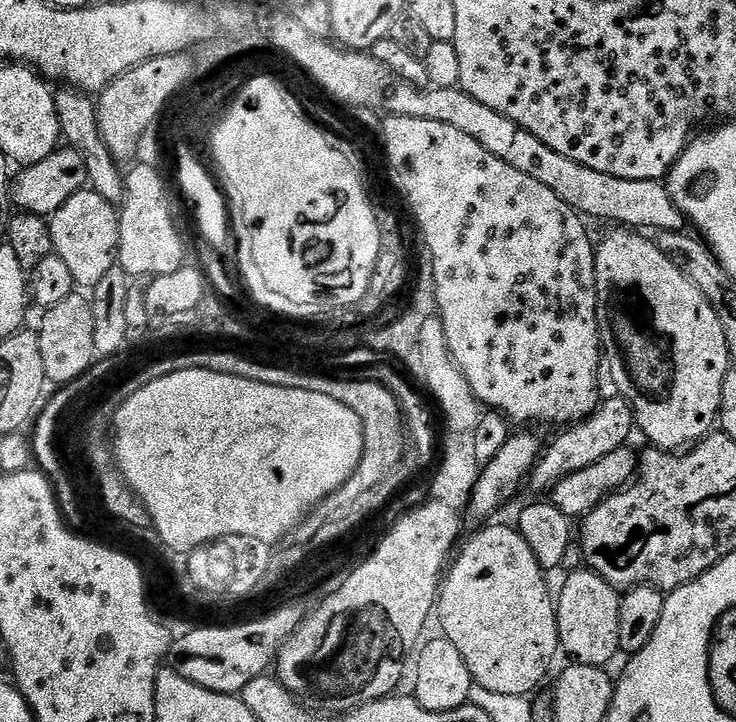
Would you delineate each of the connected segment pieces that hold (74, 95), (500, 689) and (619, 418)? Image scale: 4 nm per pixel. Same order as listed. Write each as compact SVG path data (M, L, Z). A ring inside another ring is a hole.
M64 86L59 90L61 92L55 93L56 113L63 143L67 147L73 148L78 154L82 154L84 165L88 171L88 184L91 191L102 194L102 198L113 202L123 201L125 173L117 159L112 156L100 133L97 101L89 93L80 91L79 88Z
M489 523L487 526L484 526L489 526L489 528L484 528L481 532L474 533L468 541L465 539L462 547L459 549L458 555L451 561L450 567L447 569L446 575L440 585L438 620L440 616L440 628L444 631L441 632L443 639L449 640L458 650L458 654L462 654L462 662L466 662L466 670L470 670L473 684L486 687L497 694L528 698L532 696L531 692L547 678L548 671L552 668L552 659L555 658L556 652L558 656L558 653L561 651L558 618L556 617L556 602L553 593L548 593L548 580L544 577L547 576L546 570L538 562L538 558L534 558L534 552L530 550L530 546L526 546L526 538L522 538L520 531L513 527L513 525L511 528L508 524L491 524Z
M612 394L612 397L601 399L601 402L597 408L595 408L592 413L589 414L585 418L585 420L580 420L579 423L573 424L571 426L565 427L563 429L564 432L561 434L561 436L556 436L553 438L552 441L549 442L549 444L546 444L546 447L541 451L540 455L536 457L536 465L532 467L532 471L530 473L530 488L532 484L532 488L536 492L544 492L544 494L551 493L552 488L554 485L556 485L558 482L562 482L562 478L566 478L570 474L578 474L582 470L586 470L586 466L594 466L594 462L598 462L602 458L606 458L606 454L614 454L614 450L618 450L619 448L625 447L629 443L628 439L631 438L632 432L634 436L634 429L636 428L636 415L632 413L632 407L624 401L624 397L619 394Z

